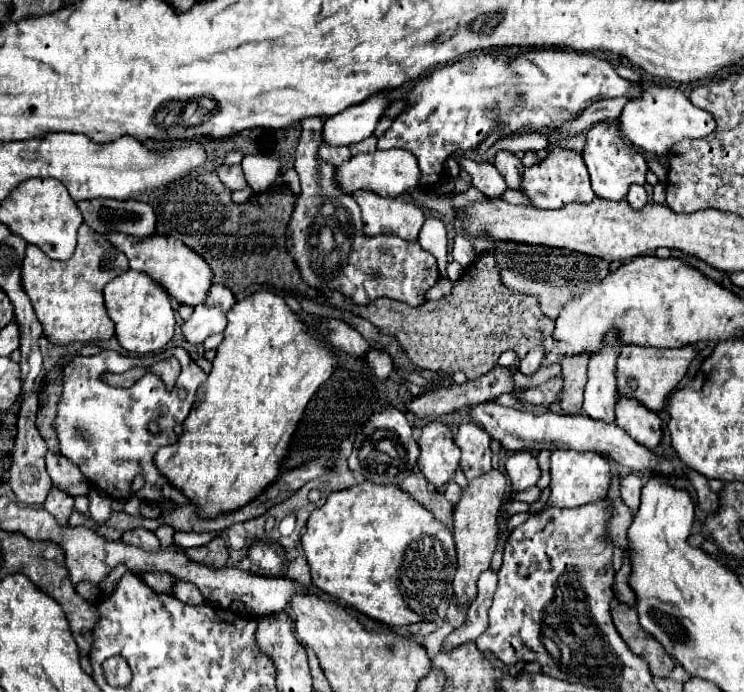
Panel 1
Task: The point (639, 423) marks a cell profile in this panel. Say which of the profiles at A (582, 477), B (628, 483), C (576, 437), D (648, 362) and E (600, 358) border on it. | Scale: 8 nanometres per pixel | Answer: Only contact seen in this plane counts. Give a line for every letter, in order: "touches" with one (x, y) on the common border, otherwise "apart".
A: apart
B: apart
C: touches (632, 437)
D: touches (639, 400)
E: touches (614, 408)

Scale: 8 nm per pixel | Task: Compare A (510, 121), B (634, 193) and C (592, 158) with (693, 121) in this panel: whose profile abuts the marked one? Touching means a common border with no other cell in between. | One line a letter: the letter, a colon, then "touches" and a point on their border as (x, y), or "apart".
A: touches (639, 97)
B: apart
C: touches (621, 132)

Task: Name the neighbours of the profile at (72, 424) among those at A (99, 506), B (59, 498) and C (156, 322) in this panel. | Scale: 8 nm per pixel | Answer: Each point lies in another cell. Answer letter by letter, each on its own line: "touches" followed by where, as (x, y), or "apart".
A: touches (102, 491)
B: apart
C: touches (154, 352)

